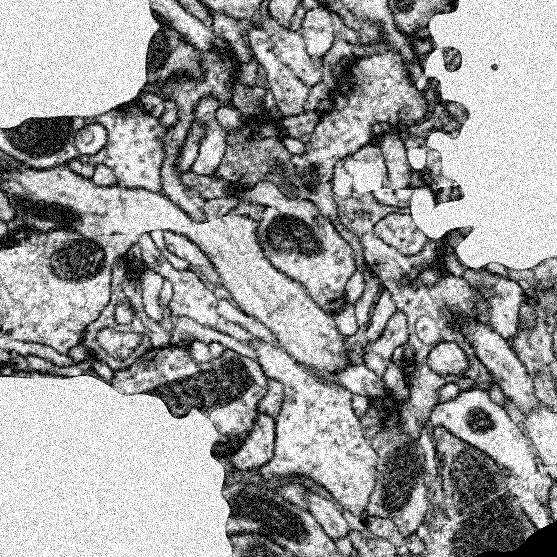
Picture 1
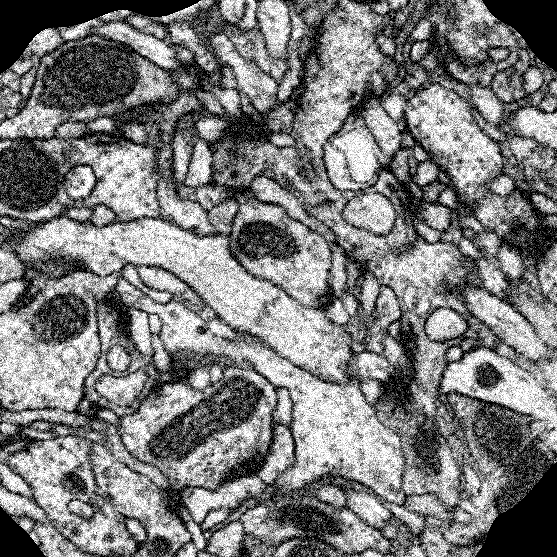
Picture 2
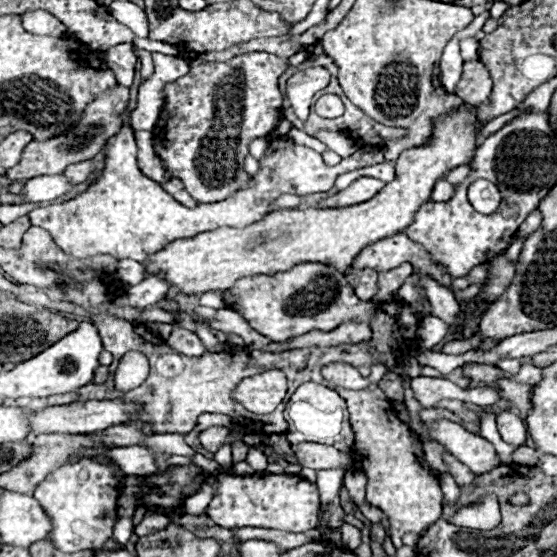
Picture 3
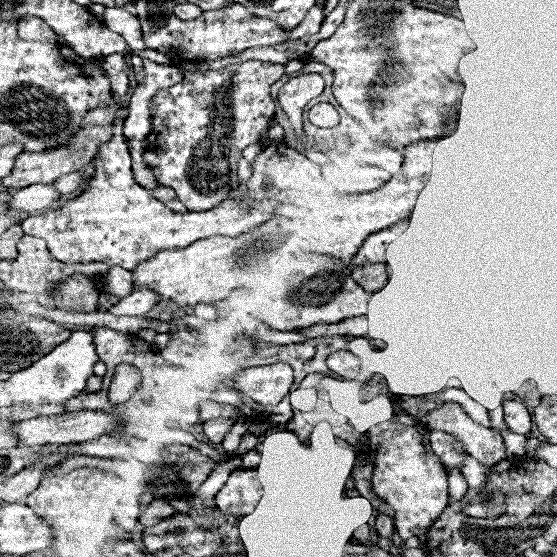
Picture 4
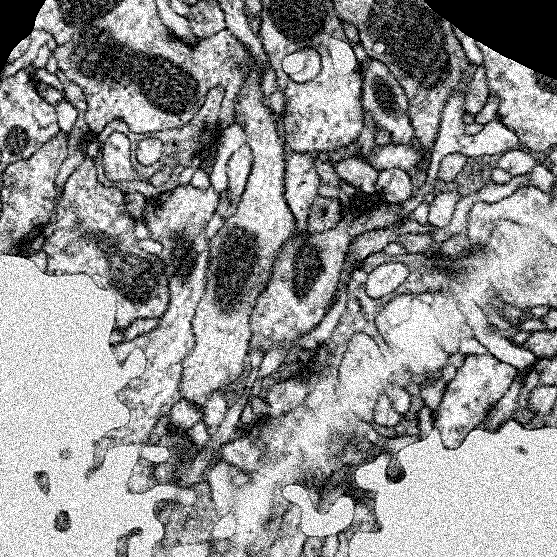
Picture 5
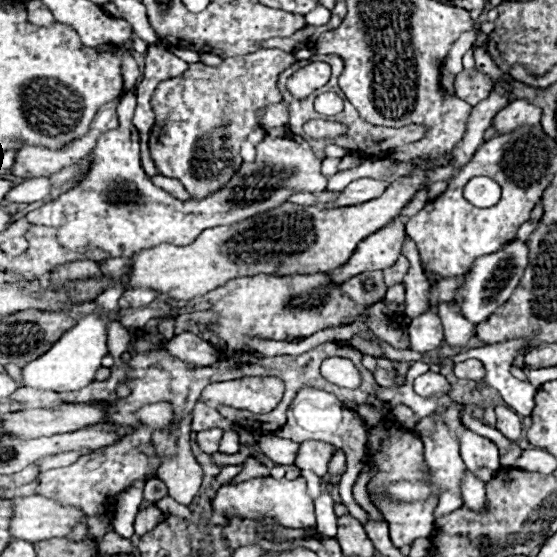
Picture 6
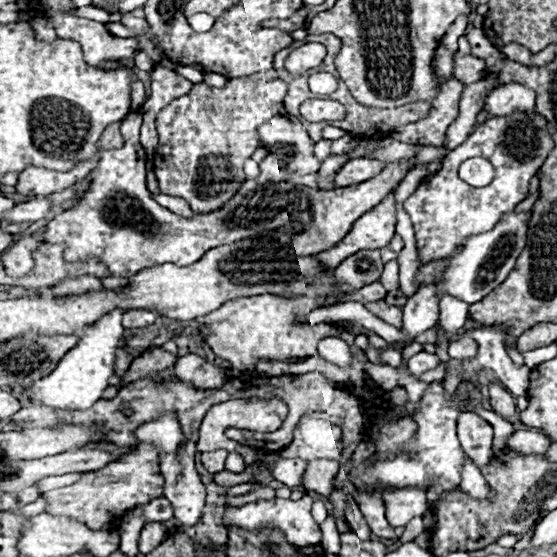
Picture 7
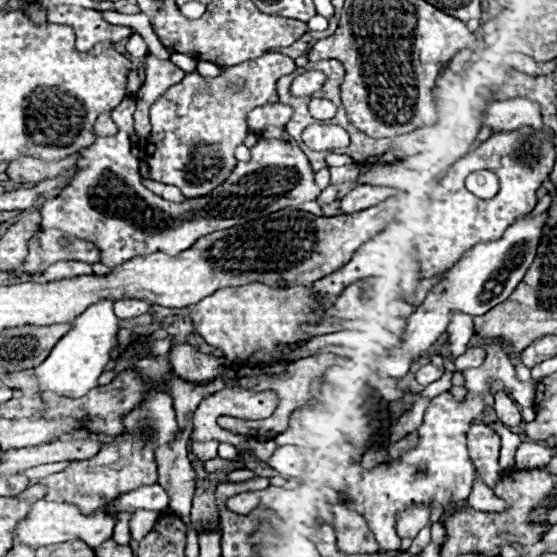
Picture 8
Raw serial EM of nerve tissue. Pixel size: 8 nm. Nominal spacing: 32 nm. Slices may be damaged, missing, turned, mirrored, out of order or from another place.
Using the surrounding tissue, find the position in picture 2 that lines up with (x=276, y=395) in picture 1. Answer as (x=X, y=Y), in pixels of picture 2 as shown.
(x=286, y=401)

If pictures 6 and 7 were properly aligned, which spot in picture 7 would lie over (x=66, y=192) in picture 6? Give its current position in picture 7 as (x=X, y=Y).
(x=71, y=211)

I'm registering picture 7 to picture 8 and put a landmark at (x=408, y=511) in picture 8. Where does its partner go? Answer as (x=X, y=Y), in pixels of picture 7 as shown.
(x=400, y=499)

